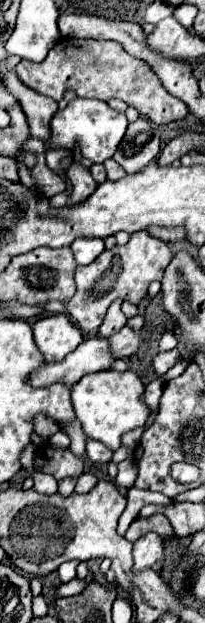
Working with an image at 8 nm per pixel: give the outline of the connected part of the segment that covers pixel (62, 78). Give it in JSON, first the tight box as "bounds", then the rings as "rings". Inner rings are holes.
{"bounds":[16,39,188,125],"rings":[[[64,39],[52,47],[42,63],[20,61],[16,65],[16,75],[24,85],[54,101],[60,101],[66,91],[76,91],[78,97],[94,97],[100,101],[110,101],[114,97],[122,99],[156,125],[178,121],[188,115],[188,107],[164,89],[152,67],[142,59],[128,55],[116,41]]]}

